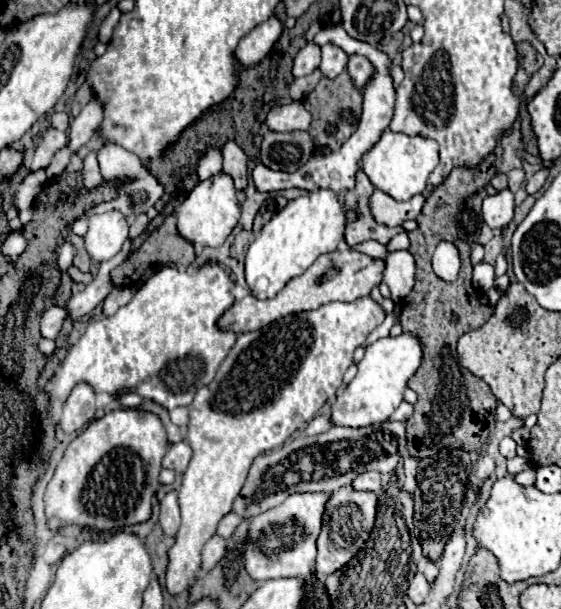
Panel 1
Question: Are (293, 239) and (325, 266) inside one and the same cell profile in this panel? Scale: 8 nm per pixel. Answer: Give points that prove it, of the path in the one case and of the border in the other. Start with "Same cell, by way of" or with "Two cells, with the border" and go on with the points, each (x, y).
Two cells, with the border (251, 294), (258, 299), (271, 299), (275, 297), (290, 279), (303, 275), (320, 258), (320, 255), (336, 250)

